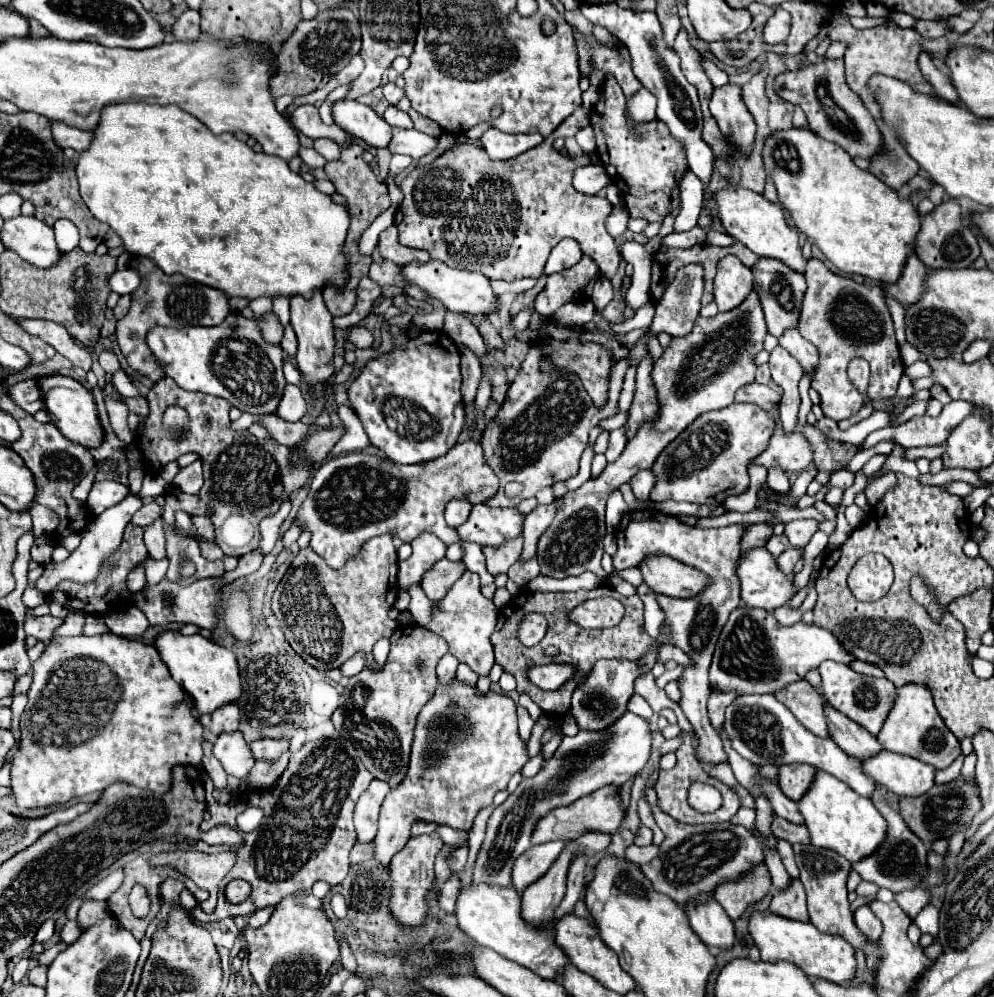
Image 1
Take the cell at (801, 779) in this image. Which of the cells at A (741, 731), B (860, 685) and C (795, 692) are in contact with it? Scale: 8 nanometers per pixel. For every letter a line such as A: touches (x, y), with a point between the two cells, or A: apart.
A: touches (800, 762)
B: apart
C: apart

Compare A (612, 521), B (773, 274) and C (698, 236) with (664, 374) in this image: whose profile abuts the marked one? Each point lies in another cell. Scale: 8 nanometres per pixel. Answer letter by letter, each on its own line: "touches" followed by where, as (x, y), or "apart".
A: touches (605, 509)
B: touches (762, 310)
C: apart

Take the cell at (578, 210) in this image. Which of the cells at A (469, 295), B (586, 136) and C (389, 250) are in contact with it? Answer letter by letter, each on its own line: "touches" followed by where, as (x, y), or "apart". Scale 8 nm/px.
A: touches (461, 268)
B: touches (580, 128)
C: touches (409, 246)

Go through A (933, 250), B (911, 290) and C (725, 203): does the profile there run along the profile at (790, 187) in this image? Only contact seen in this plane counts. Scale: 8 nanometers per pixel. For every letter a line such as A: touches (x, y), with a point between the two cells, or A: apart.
A: touches (917, 235)
B: touches (901, 273)
C: touches (789, 219)

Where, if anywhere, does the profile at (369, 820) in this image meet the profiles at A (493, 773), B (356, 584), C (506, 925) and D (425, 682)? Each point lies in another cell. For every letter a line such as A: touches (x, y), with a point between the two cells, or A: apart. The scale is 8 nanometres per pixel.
A: touches (378, 814)
B: apart
C: apart
D: touches (384, 781)

